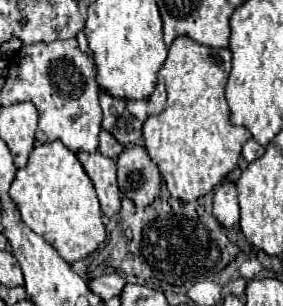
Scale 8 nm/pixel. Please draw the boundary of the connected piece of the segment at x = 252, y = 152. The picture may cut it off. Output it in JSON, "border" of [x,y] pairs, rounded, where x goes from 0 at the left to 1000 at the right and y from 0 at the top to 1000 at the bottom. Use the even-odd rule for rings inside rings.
{"border":[[[880,454],[880,461],[859,474],[859,520],[866,520],[873,533],[915,520],[929,500],[936,500],[936,487],[929,487],[901,454]]]}

